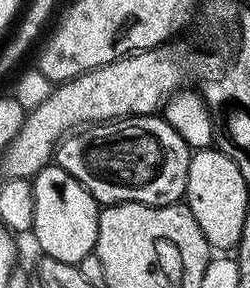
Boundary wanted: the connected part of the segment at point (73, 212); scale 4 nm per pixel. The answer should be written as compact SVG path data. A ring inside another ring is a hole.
M49 165L31 180L34 195L34 215L31 234L50 259L79 264L87 254L95 252L98 237L98 217L101 208L86 188L66 169Z

